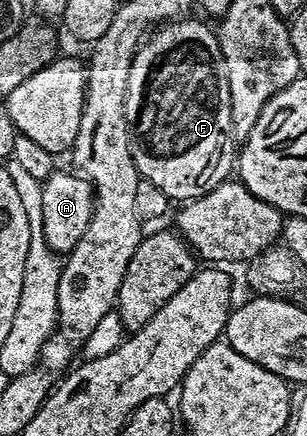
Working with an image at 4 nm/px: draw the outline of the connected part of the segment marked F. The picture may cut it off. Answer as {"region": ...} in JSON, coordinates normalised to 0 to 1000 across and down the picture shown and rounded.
{"region":[[[599,37],[580,46],[560,46],[521,57],[515,67],[456,103],[450,119],[440,124],[433,147],[420,156],[420,202],[407,220],[414,298],[427,305],[427,346],[433,349],[433,367],[453,388],[453,406],[482,408],[498,422],[511,422],[511,431],[524,431],[524,440],[537,440],[547,459],[570,459],[570,454],[583,454],[580,459],[619,459],[694,440],[694,431],[707,431],[723,417],[736,417],[756,406],[759,383],[772,372],[772,319],[752,291],[746,183],[739,181],[733,138],[720,128],[713,92],[704,71],[691,67],[691,62],[684,69],[668,53],[645,50],[642,44],[622,39],[625,37]]]}

